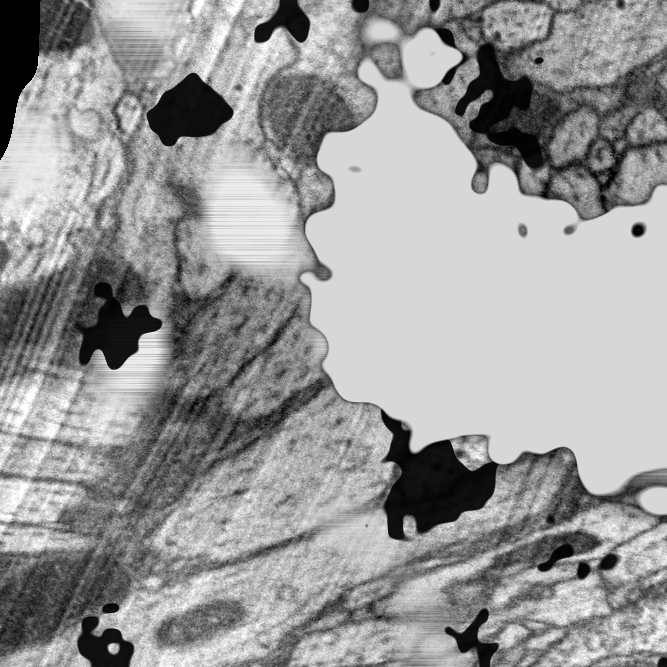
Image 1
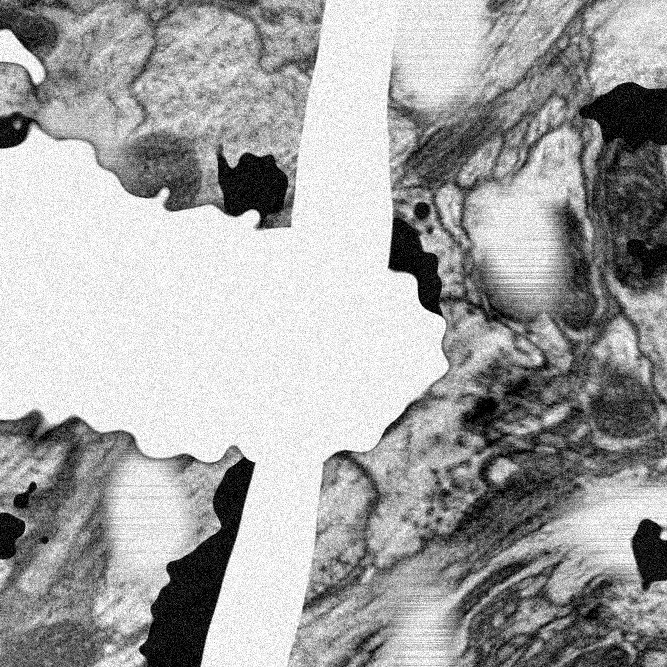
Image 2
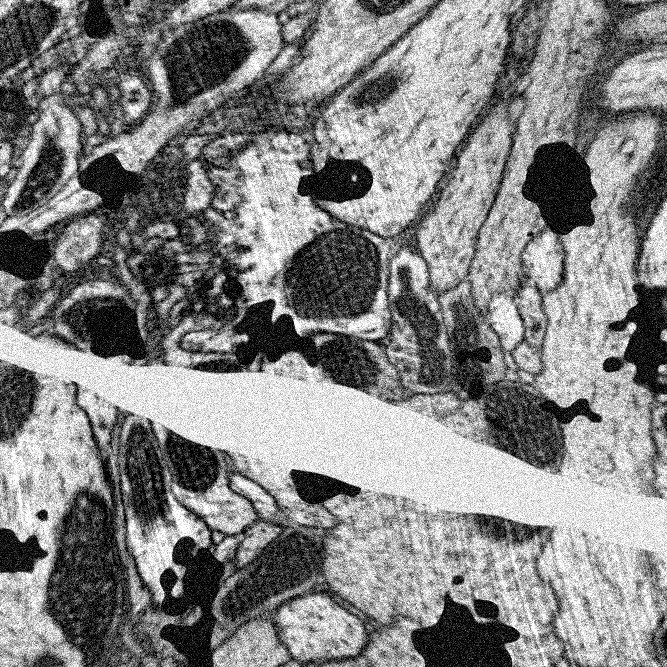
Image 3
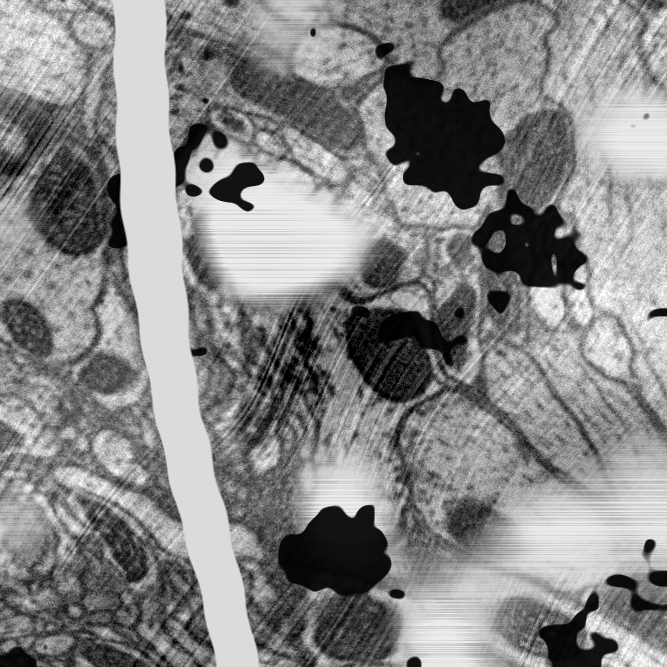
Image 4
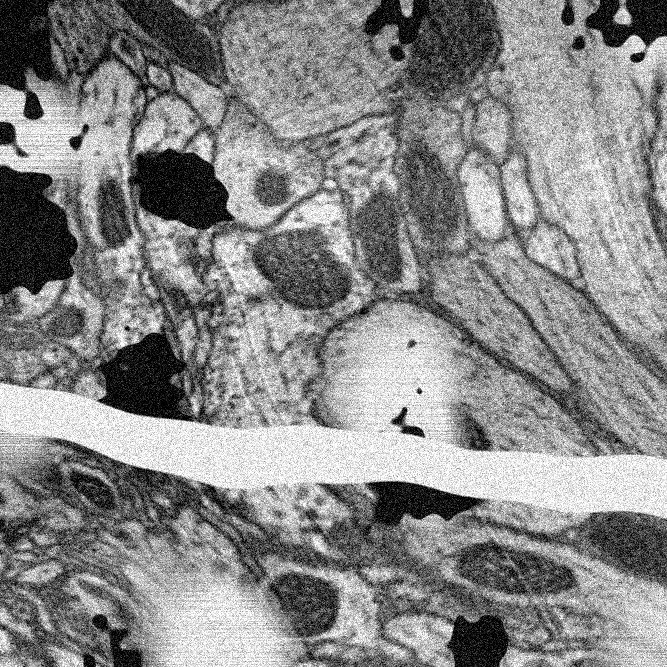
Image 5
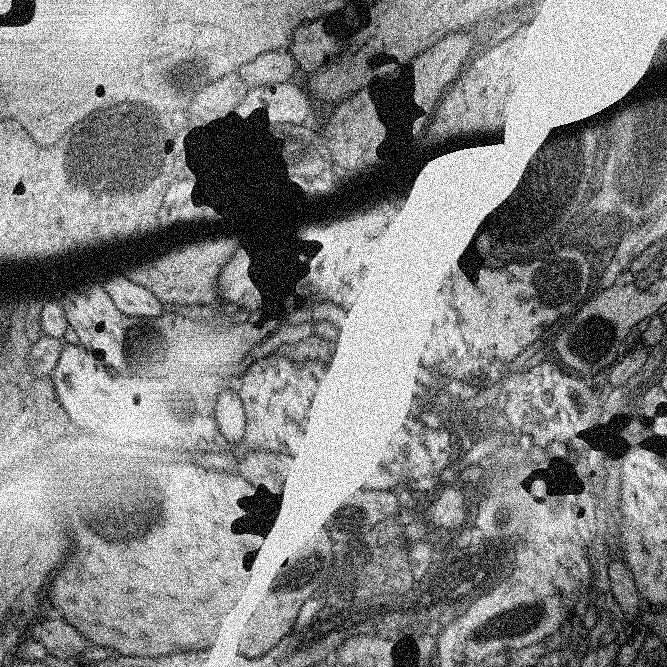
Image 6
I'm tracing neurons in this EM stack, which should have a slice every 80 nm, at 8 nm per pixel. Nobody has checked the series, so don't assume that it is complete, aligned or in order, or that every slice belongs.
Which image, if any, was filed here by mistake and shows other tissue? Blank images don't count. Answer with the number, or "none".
none

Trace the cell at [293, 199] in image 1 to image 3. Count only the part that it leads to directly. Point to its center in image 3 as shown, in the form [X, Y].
[504, 316]

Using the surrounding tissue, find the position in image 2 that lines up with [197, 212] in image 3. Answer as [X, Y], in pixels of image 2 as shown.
[489, 494]

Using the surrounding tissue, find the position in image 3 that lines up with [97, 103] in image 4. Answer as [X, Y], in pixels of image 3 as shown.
[133, 657]

